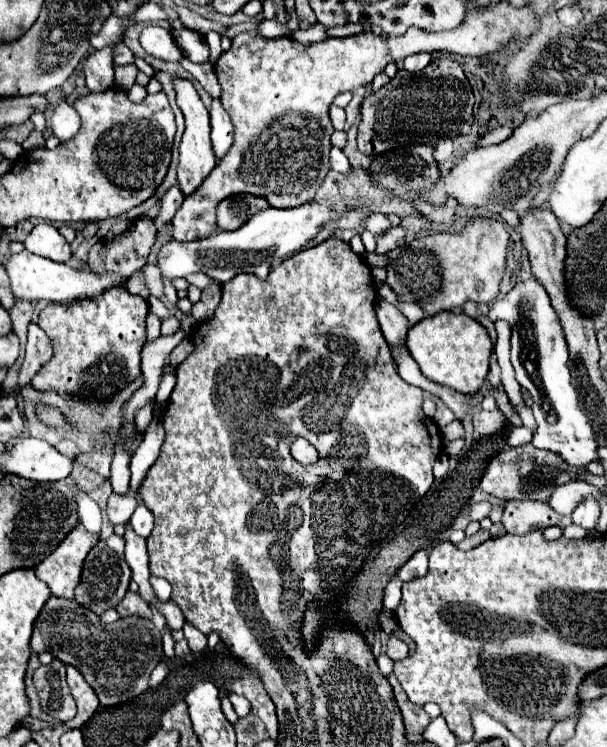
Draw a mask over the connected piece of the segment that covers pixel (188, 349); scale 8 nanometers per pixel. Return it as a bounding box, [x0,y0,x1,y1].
[170,339,192,365]

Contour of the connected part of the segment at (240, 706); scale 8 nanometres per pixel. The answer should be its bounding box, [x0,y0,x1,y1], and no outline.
[230,693,251,718]

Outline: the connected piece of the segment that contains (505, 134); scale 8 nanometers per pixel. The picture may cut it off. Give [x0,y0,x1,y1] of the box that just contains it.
[478,127,512,147]

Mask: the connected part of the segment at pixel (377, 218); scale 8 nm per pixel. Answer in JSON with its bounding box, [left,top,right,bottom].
[364,213,390,235]

